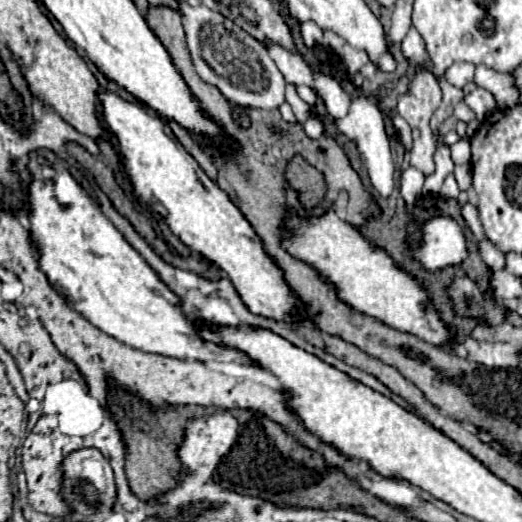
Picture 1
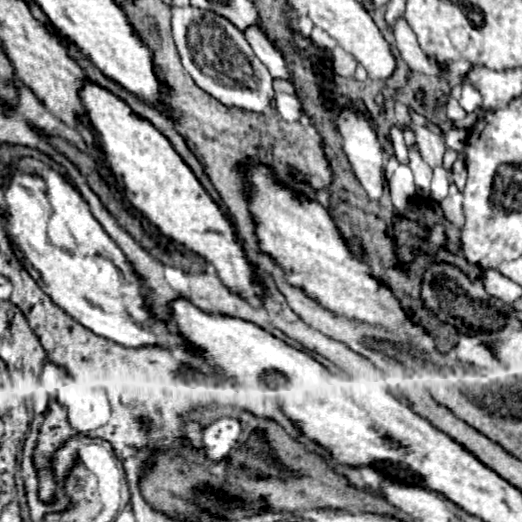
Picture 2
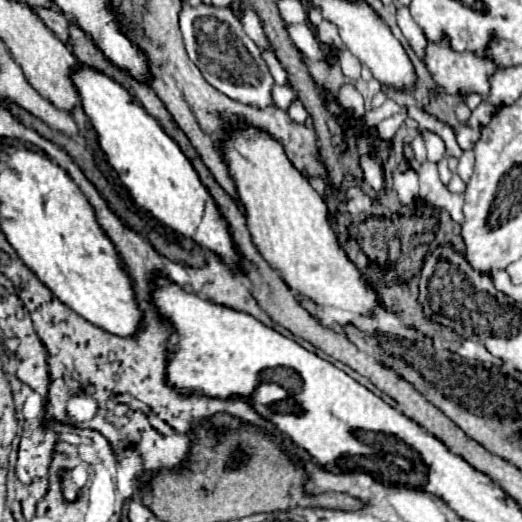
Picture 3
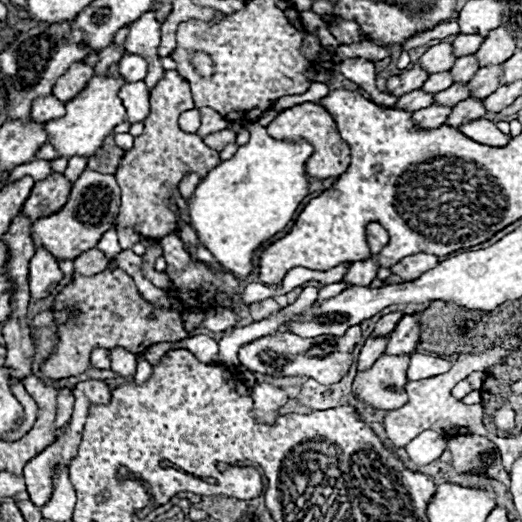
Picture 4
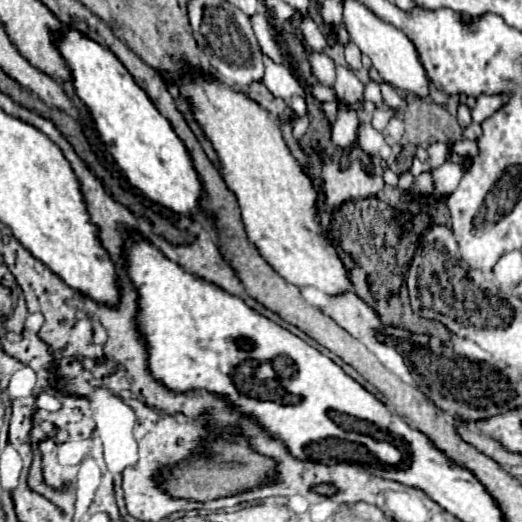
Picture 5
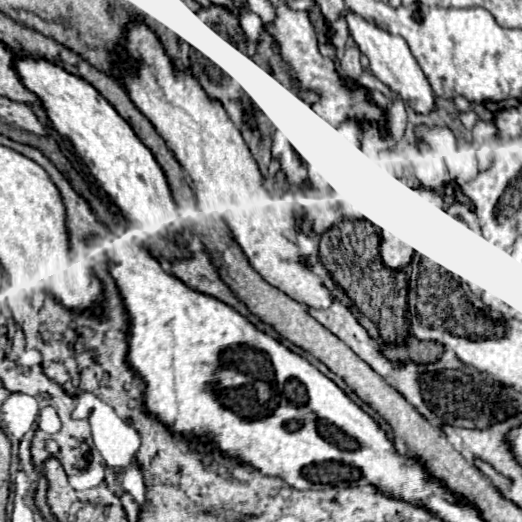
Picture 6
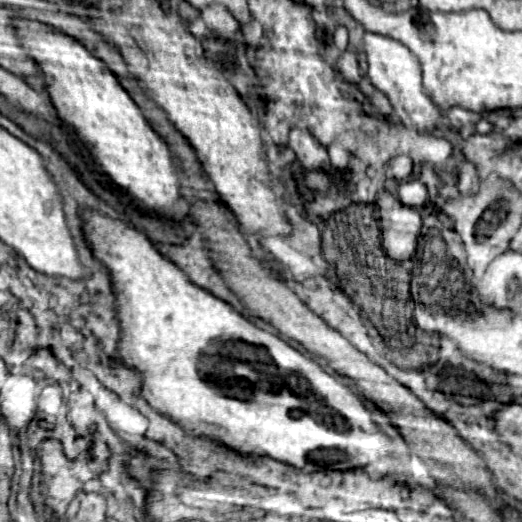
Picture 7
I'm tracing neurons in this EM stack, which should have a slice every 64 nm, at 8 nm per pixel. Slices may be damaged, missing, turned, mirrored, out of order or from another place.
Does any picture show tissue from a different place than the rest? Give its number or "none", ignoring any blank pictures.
4

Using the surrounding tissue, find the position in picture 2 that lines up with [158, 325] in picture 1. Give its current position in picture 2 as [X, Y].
[150, 326]

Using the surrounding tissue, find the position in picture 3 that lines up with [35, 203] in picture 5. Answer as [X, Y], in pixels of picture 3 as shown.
[38, 224]

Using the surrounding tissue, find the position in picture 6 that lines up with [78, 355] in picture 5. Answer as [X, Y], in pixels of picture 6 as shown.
[81, 388]

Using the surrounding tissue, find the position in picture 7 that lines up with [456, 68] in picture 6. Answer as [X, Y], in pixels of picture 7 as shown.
[456, 74]

